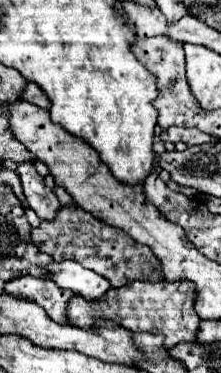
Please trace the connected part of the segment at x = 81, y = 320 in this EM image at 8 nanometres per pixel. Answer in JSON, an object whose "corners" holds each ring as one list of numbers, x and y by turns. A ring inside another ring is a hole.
{"corners":[[132,281,120,289,110,289,104,299,88,301,82,295,72,295,66,309,68,323,92,327,94,319,110,319,128,331,148,331,164,335,164,347,174,347,180,341,196,341,200,317,194,311,194,283,190,281]]}

